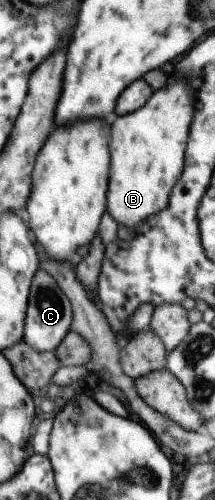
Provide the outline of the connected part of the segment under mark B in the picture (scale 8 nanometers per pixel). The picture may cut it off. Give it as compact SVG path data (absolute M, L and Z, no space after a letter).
M176 72L170 76L168 84L154 92L144 108L112 120L107 211L118 224L130 228L167 208L170 193L184 168L195 94L182 76Z

